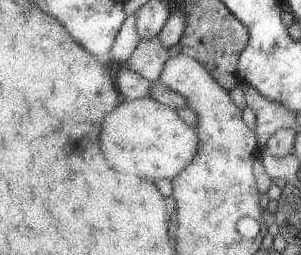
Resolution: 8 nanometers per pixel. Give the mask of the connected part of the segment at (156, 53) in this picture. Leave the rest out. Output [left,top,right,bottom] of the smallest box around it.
[124,35,171,83]

